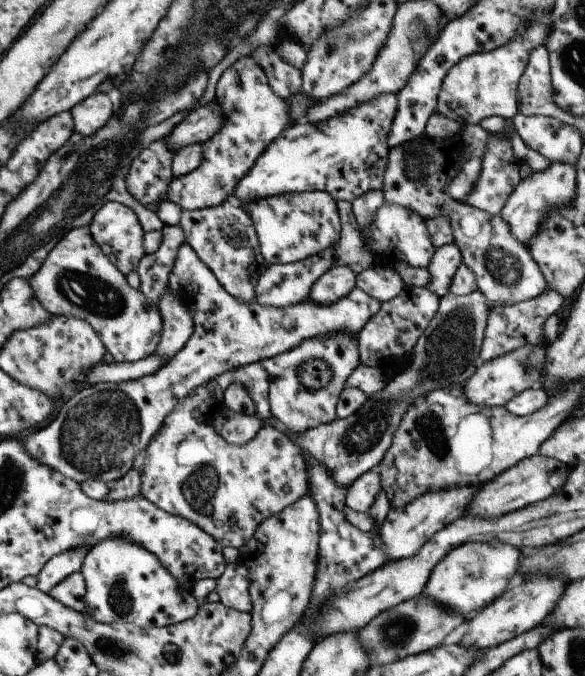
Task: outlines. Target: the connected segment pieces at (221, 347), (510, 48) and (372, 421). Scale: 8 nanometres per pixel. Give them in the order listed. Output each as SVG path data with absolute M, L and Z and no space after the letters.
M185 242L178 248L175 262L173 263L171 272L168 274L168 288L177 296L178 302L181 300L181 304L186 306L186 309L190 312L193 326L191 331L191 336L187 339L185 346L177 353L174 357L171 357L169 361L162 364L153 374L142 376L141 378L136 378L133 380L128 380L125 382L118 383L94 383L83 387L80 391L73 393L69 398L64 400L63 406L59 408L57 416L54 420L51 420L47 426L39 428L39 430L29 434L27 437L21 441L24 444L25 450L33 457L38 460L42 465L50 466L53 470L59 471L63 476L74 480L76 483L80 483L89 479L97 479L101 482L111 482L111 480L117 480L121 478L131 466L133 466L133 458L137 454L141 454L145 448L147 448L148 443L153 439L153 434L157 432L157 429L164 424L164 418L166 415L176 408L179 401L188 397L194 388L199 385L204 385L215 376L223 374L223 372L230 371L231 369L236 369L237 367L249 364L257 363L260 359L268 359L274 357L275 355L281 354L289 348L295 348L302 340L307 340L313 337L327 336L333 333L349 333L350 335L356 336L357 332L362 329L362 326L371 318L380 307L380 302L365 294L360 288L353 287L347 294L343 295L340 299L332 302L328 305L318 305L317 303L311 302L309 299L305 299L303 302L298 302L297 304L292 304L286 307L274 307L274 306L263 306L259 303L240 303L236 301L230 294L227 294L225 290L219 286L219 283L215 280L213 273L197 258L195 251Z
M550 12L533 21L528 21L524 25L524 30L511 42L497 47L492 51L473 53L458 60L447 71L447 74L442 80L442 85L436 98L436 112L458 122L462 127L477 125L480 120L487 118L487 116L501 116L504 119L512 119L517 114L518 98L516 88L520 74L523 74L523 70L525 70L524 66L527 64L529 51L533 47L544 43L544 38L547 36L549 27Z
M478 290L466 295L445 293L438 299L437 312L417 339L412 354L402 365L401 371L379 388L375 398L368 397L347 418L335 418L331 422L299 432L289 430L273 416L259 421L259 424L284 433L300 449L325 465L330 477L339 486L347 488L361 473L376 469L389 448L407 407L436 389L461 387L475 372L481 363L479 351L490 307L488 300Z

